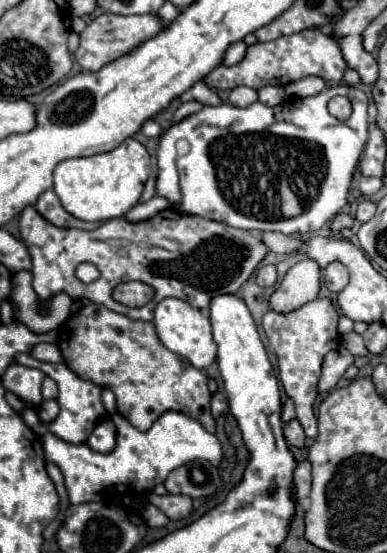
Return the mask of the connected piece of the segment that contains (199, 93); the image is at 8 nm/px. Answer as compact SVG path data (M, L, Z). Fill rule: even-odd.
M203 81L195 83L195 85L193 85L191 89L187 89L179 99L181 99L181 101L199 101L201 105L221 105L221 103L223 103L223 99L221 99L211 87L207 87Z

